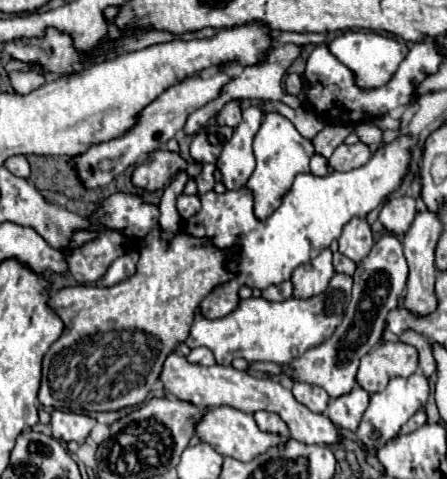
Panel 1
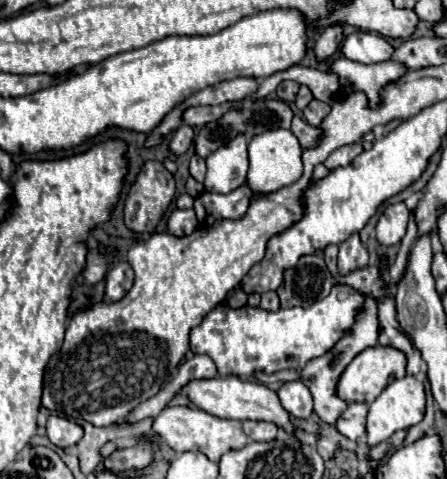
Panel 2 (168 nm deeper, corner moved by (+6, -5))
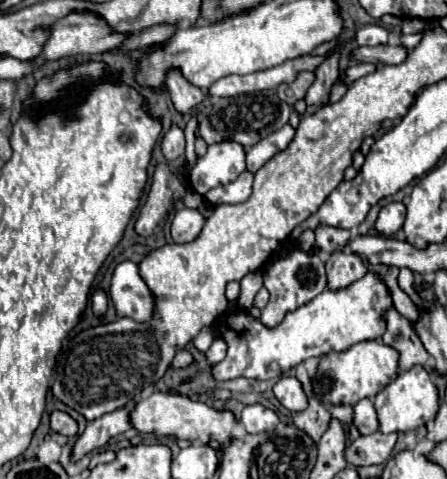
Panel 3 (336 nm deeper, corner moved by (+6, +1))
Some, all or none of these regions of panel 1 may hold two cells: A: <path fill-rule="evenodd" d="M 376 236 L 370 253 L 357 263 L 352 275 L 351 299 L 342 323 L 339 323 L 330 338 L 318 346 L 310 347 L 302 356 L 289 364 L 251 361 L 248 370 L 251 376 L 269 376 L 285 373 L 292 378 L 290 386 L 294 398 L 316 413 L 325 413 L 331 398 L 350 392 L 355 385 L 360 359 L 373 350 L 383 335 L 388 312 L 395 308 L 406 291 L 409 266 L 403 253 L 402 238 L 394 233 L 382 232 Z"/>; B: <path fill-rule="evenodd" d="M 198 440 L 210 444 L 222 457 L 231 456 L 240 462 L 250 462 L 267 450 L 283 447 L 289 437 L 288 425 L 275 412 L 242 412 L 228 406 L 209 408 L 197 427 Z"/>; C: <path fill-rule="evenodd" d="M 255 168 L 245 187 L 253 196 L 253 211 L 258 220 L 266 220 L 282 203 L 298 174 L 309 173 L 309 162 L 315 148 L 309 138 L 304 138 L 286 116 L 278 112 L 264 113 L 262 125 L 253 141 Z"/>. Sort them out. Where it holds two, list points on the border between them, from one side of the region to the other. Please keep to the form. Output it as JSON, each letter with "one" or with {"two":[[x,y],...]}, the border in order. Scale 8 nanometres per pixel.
{"A":{"two":[[292,382],[298,380],[315,383],[331,397]]},"B":{"two":[[253,413],[253,420],[264,431],[288,435]]},"C":"one"}

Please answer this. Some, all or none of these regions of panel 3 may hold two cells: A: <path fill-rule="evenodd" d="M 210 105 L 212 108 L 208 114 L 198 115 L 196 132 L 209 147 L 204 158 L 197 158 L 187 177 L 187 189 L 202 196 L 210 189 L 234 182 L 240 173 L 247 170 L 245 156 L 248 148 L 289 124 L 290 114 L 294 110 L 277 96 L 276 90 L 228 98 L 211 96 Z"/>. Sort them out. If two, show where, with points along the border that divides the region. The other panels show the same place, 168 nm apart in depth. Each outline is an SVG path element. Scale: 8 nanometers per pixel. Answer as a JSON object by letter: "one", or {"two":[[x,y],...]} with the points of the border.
{"A":{"two":[[209,145],[222,140],[235,140],[246,150]]}}

